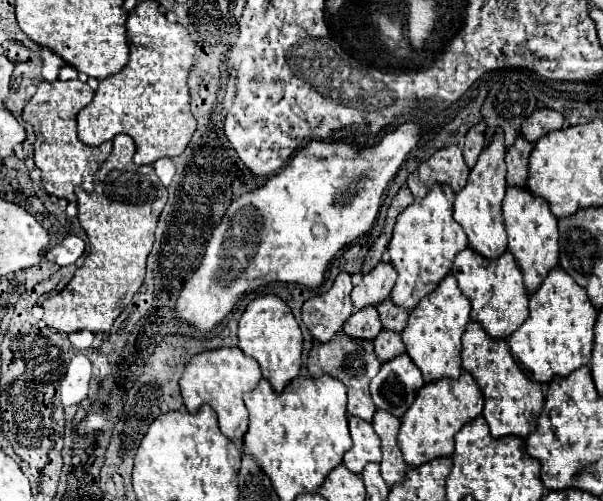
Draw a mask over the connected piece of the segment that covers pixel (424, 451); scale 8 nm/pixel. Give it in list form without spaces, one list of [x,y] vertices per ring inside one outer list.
[[[462,373],[456,381],[428,383],[418,391],[414,403],[402,417],[402,427],[398,433],[398,447],[404,455],[408,467],[420,467],[438,457],[452,457],[454,435],[466,423],[476,419],[484,409],[484,397],[472,375]]]

